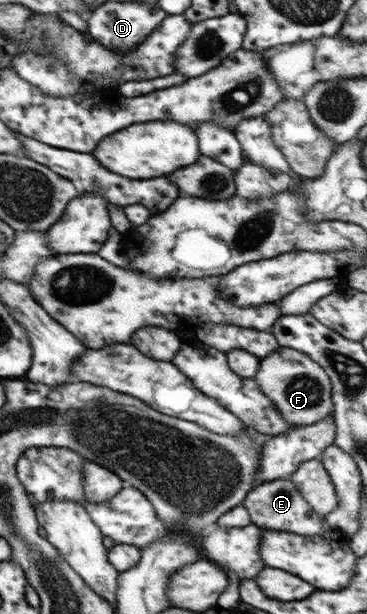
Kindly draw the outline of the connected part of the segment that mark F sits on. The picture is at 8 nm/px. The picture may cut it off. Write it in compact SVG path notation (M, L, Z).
M279 346L260 359L254 379L262 393L272 400L280 415L290 424L314 425L334 412L329 376L319 363L297 350Z

